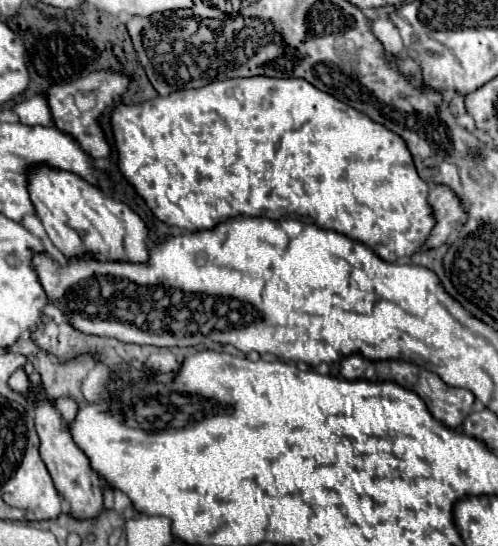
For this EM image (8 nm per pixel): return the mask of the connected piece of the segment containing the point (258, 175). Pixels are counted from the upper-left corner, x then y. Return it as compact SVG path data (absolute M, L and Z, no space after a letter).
M266 75L256 77L244 77L244 79L224 79L208 83L200 89L188 89L188 91L174 91L168 97L156 97L140 105L118 105L112 115L112 129L114 139L118 145L118 157L120 157L120 171L122 175L134 185L134 189L144 197L150 211L164 221L170 227L178 227L180 231L198 233L206 229L218 227L222 221L236 219L236 217L268 217L268 219L298 219L298 221L310 221L318 227L338 231L354 241L360 241L368 245L378 257L384 261L398 261L402 257L412 257L426 245L426 237L430 237L430 229L434 229L434 213L430 213L428 197L428 183L420 179L418 171L414 169L410 149L406 149L406 143L396 133L390 133L384 125L378 125L376 121L370 121L366 113L358 113L358 109L338 101L336 97L330 97L328 93L322 93L314 85L310 85L306 79L276 79Z

